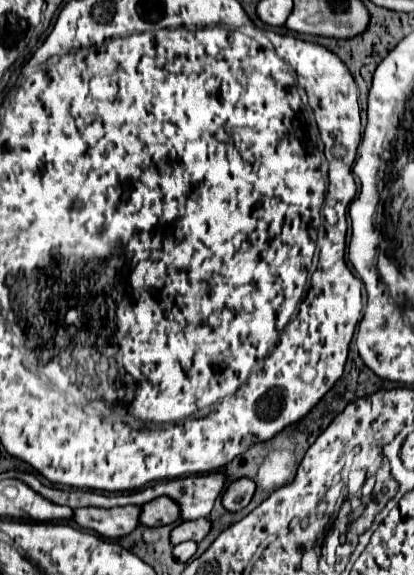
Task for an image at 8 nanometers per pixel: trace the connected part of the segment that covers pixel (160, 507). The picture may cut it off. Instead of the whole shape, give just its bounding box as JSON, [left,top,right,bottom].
[139,496,179,526]

